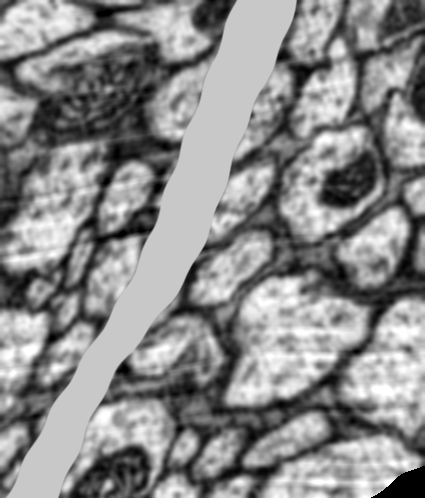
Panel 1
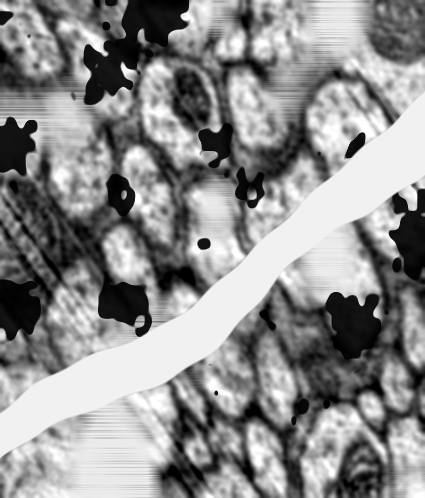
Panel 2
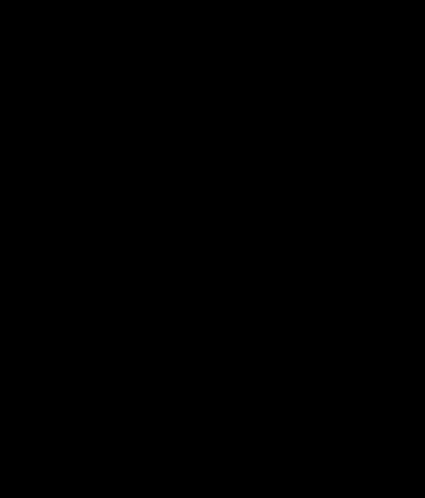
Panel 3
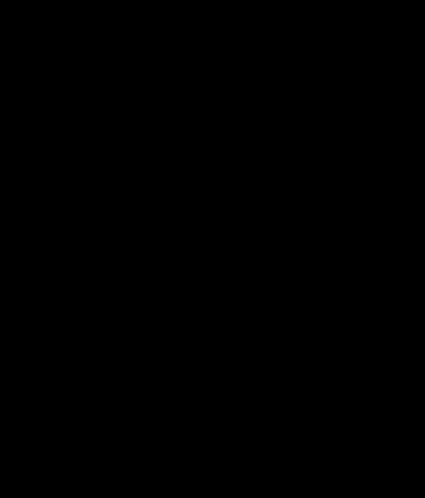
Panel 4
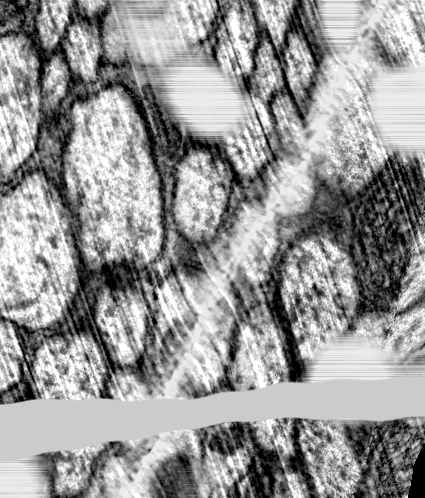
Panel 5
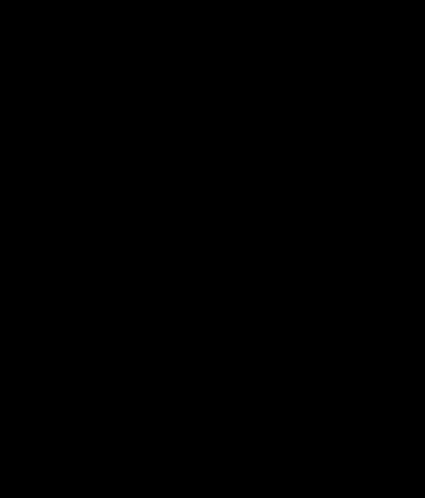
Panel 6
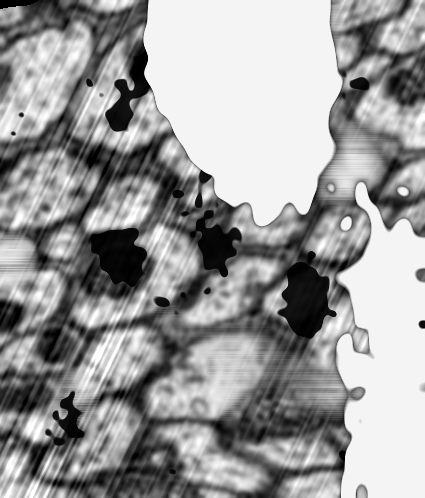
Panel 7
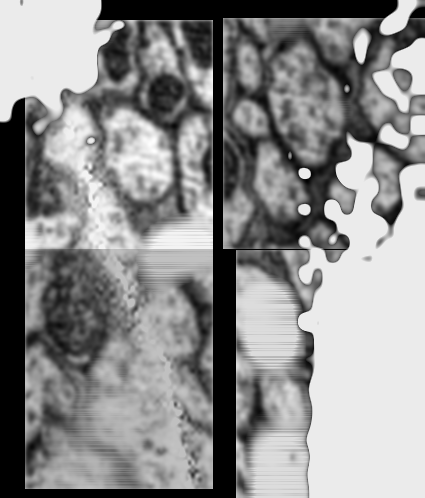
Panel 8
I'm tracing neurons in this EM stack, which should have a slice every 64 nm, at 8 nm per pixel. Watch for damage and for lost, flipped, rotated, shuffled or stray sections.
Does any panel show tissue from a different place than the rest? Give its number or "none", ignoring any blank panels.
none

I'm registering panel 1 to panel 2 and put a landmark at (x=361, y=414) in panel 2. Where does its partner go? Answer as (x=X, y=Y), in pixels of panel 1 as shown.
(x=168, y=446)

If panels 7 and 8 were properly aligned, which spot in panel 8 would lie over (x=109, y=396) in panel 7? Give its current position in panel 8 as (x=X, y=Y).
(x=104, y=134)

